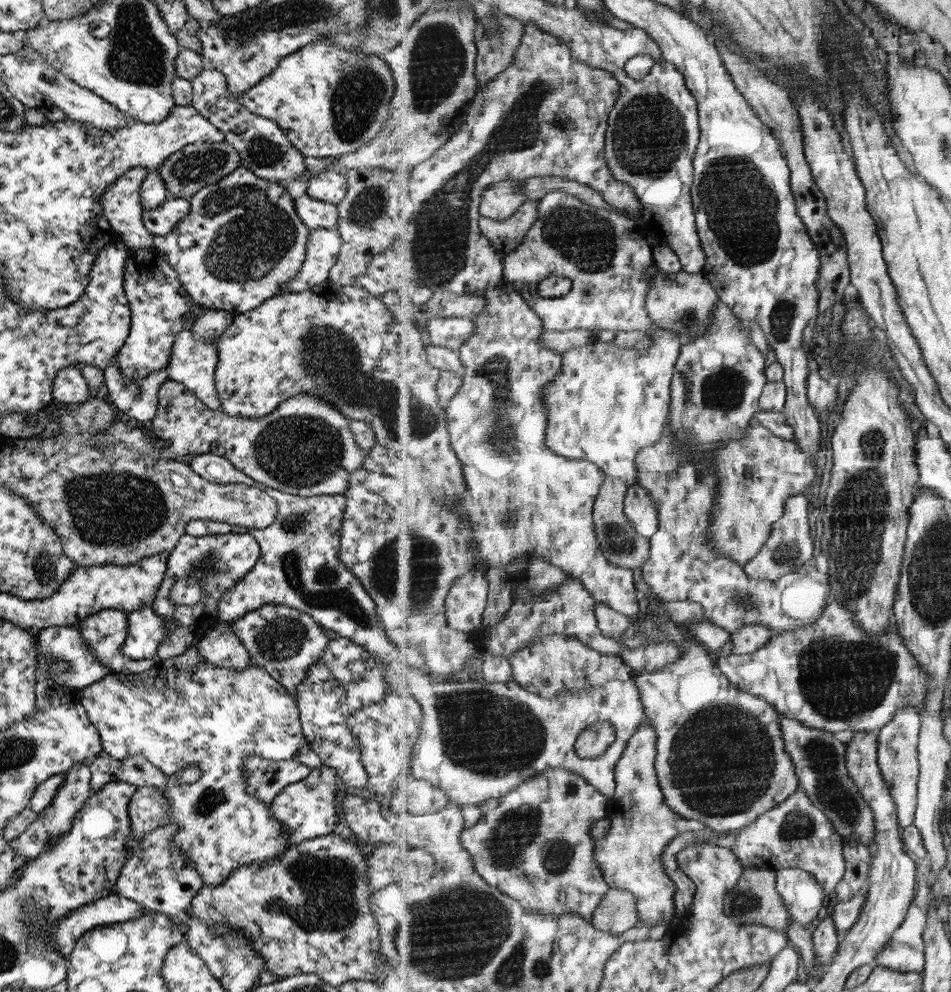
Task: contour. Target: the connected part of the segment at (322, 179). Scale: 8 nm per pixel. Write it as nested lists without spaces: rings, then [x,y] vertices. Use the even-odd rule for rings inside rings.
[[[324,170],[307,181],[305,194],[329,204],[337,204],[346,193],[346,178],[337,170]]]

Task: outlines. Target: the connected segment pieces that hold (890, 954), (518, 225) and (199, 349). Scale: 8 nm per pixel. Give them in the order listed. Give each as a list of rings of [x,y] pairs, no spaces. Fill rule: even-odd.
[[[889,942],[879,954],[874,965],[899,972],[918,972],[923,974],[926,966],[926,953],[911,948],[909,944]]]
[[[527,201],[505,220],[480,217],[483,234],[490,238],[492,245],[504,256],[511,254],[524,241],[538,217],[538,202]]]
[[[185,328],[175,335],[171,347],[170,359],[166,366],[167,382],[185,387],[208,409],[215,410],[220,406],[214,387],[214,368],[217,359],[216,342],[205,342],[202,338],[197,340],[192,337],[190,329]]]

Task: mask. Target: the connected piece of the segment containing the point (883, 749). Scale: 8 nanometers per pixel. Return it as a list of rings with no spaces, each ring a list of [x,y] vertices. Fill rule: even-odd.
[[[916,706],[899,708],[888,725],[881,728],[878,737],[878,761],[892,797],[898,806],[899,824],[907,828],[914,824],[918,809],[918,782],[920,781],[919,741],[922,718]]]

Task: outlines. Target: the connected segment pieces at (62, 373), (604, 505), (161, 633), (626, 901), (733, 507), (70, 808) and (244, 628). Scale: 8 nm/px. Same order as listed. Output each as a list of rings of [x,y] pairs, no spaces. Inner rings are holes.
[[[74,365],[64,366],[52,376],[51,396],[54,403],[74,407],[85,402],[89,389]]]
[[[608,477],[600,490],[599,496],[595,499],[595,534],[598,536],[599,544],[603,554],[606,554],[612,563],[619,566],[642,568],[644,562],[650,555],[650,538],[637,532],[631,520],[627,519],[624,512],[625,495],[631,491],[631,485],[623,478]]]
[[[149,606],[142,608],[128,623],[121,654],[131,660],[155,659],[157,645],[171,629],[174,624],[164,622]]]
[[[610,888],[591,922],[598,930],[616,935],[633,929],[639,921],[638,898],[630,890]]]
[[[760,424],[751,425],[745,438],[719,447],[715,466],[719,488],[711,516],[710,544],[720,556],[730,558],[743,567],[761,552],[775,523],[783,519],[787,501],[812,487],[813,480],[817,484],[821,470],[818,458],[803,452],[799,441],[787,441]],[[743,450],[747,458],[767,460],[745,460]]]
[[[87,762],[73,763],[64,772],[62,785],[57,787],[50,804],[36,813],[36,819],[17,838],[8,842],[15,854],[25,857],[26,860],[35,858],[48,847],[50,842],[54,842],[60,834],[65,834],[70,829],[72,818],[79,812],[92,792],[89,781],[90,770]]]
[[[263,604],[230,623],[236,639],[246,648],[249,658],[263,667],[295,699],[296,686],[306,677],[310,666],[323,654],[328,643],[321,626],[308,614],[289,607]]]

